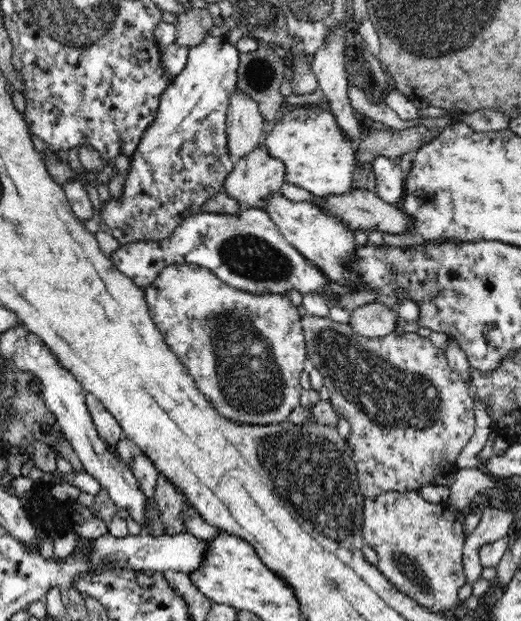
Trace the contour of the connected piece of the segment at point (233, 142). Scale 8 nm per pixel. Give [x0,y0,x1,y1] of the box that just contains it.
[226,89,267,160]

